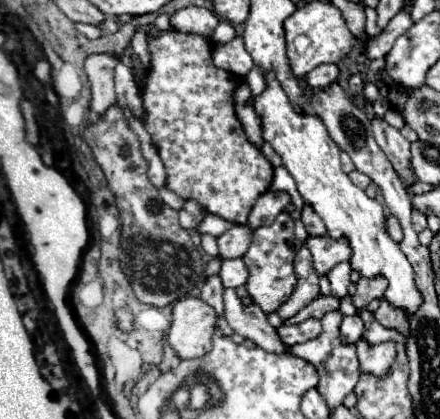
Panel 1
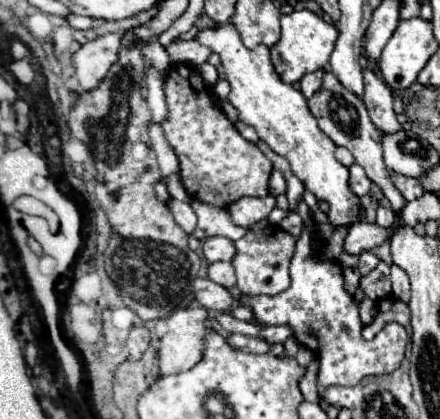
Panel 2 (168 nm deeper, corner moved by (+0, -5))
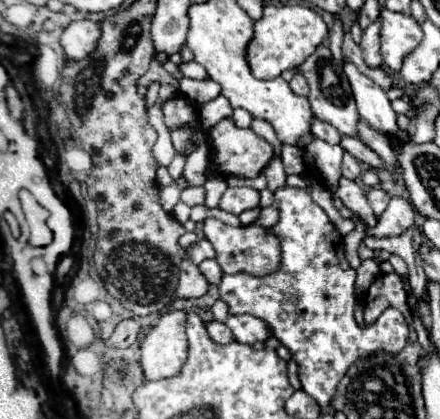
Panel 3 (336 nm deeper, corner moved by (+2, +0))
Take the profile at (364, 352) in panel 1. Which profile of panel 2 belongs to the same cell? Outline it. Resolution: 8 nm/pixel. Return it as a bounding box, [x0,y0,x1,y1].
[241,228,409,394]

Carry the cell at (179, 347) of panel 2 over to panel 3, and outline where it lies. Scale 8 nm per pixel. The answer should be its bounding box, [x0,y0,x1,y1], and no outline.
[141,311,187,379]

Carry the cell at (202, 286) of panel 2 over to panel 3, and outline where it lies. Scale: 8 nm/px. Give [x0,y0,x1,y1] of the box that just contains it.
[177,257,209,299]

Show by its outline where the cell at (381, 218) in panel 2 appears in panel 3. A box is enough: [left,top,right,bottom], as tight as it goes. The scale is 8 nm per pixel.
[367,189,389,215]

